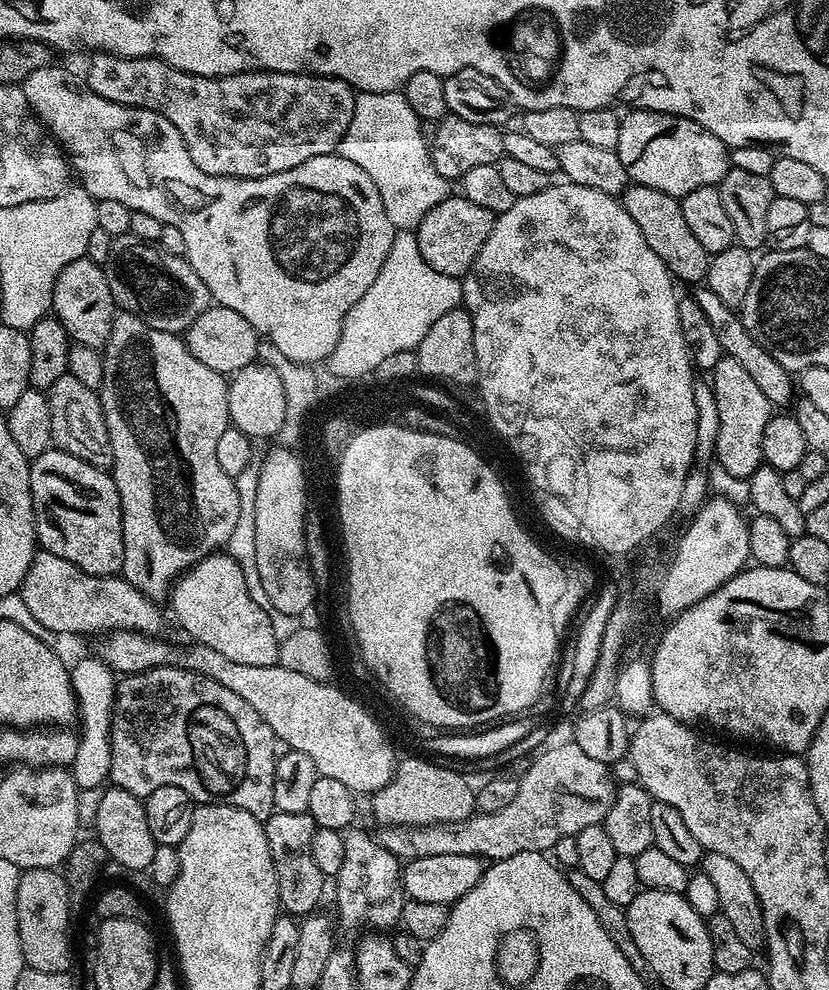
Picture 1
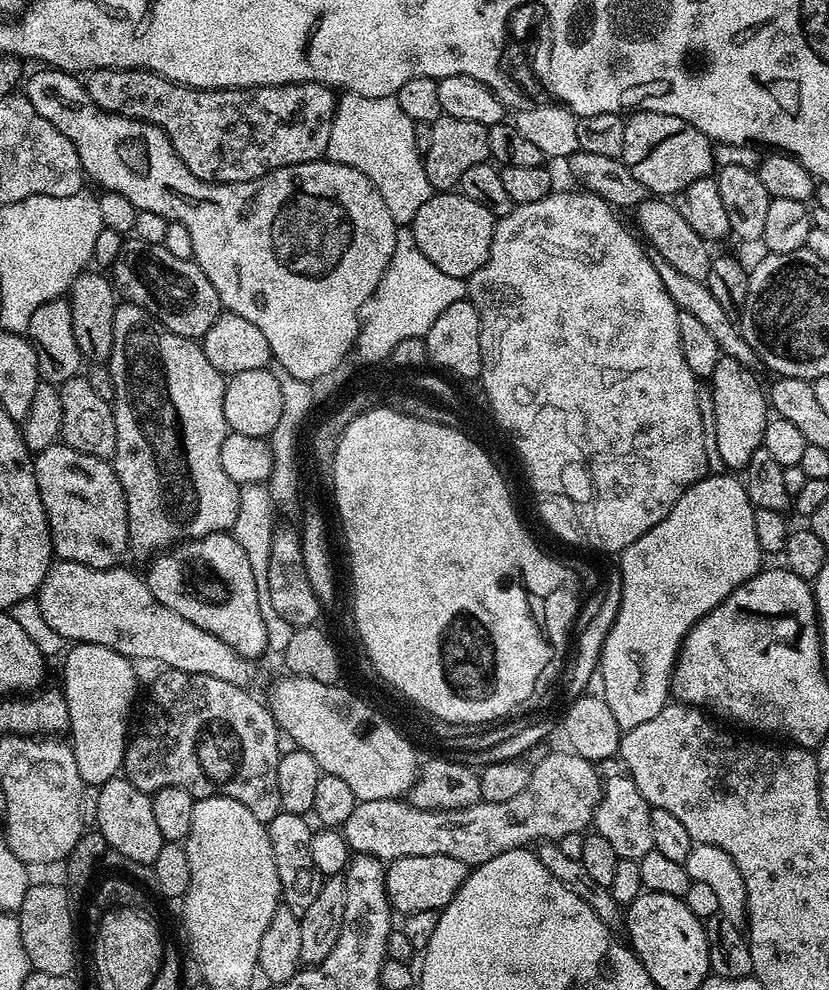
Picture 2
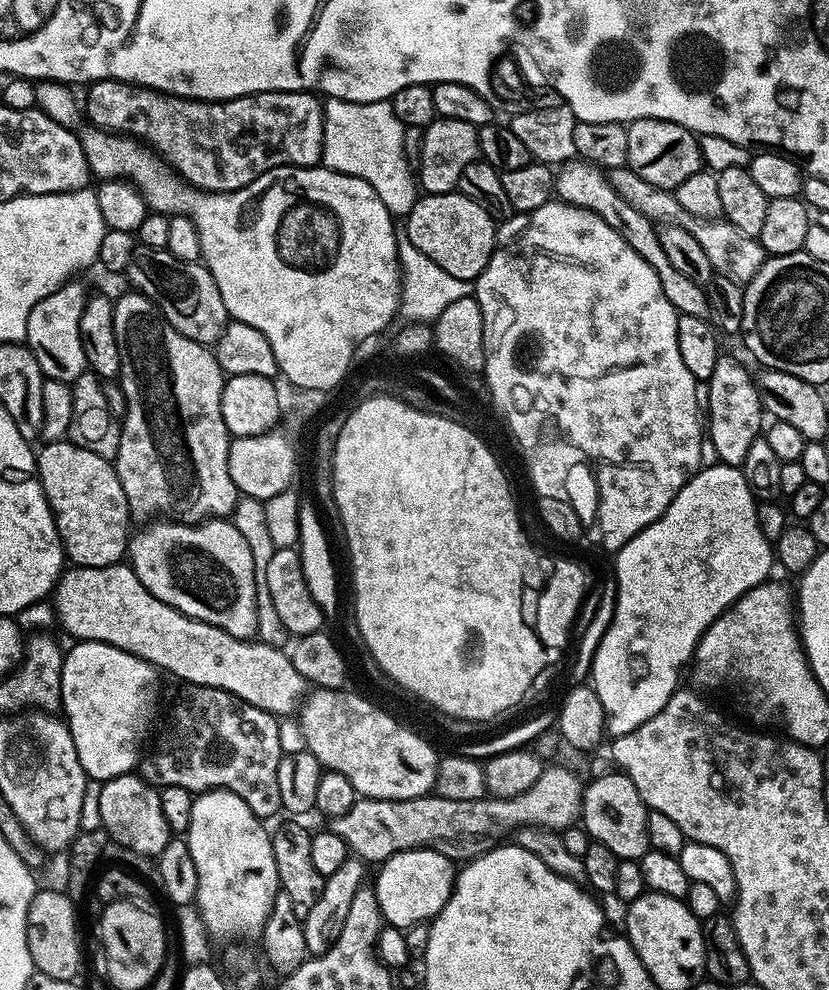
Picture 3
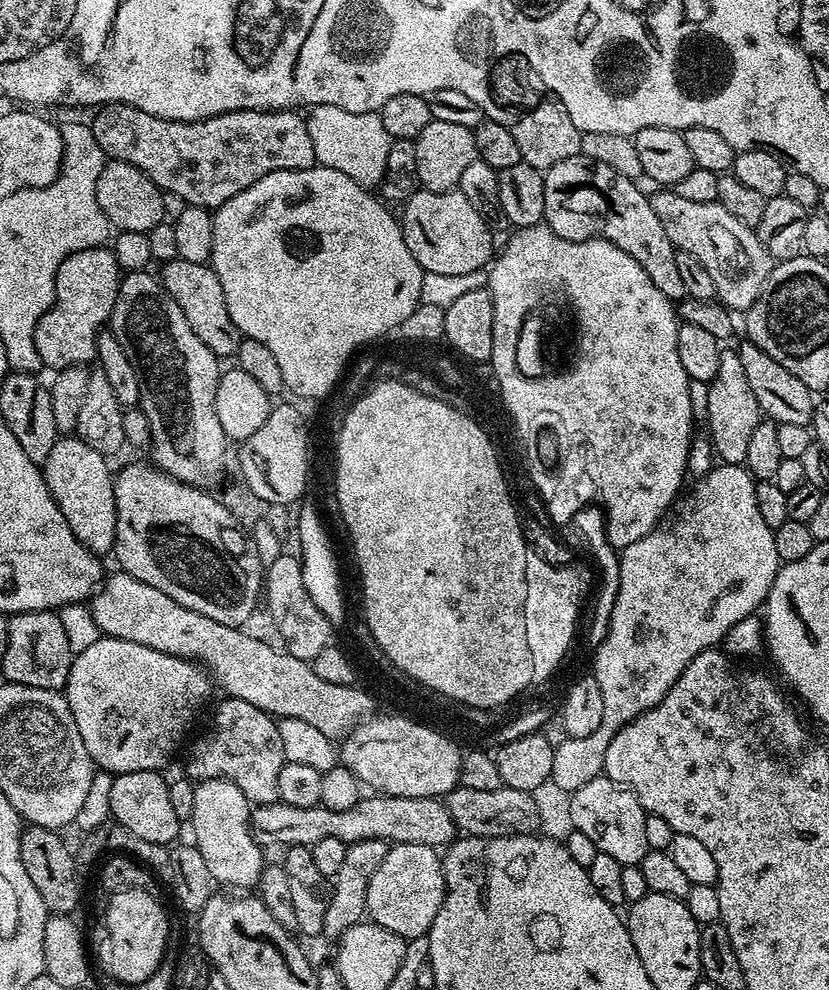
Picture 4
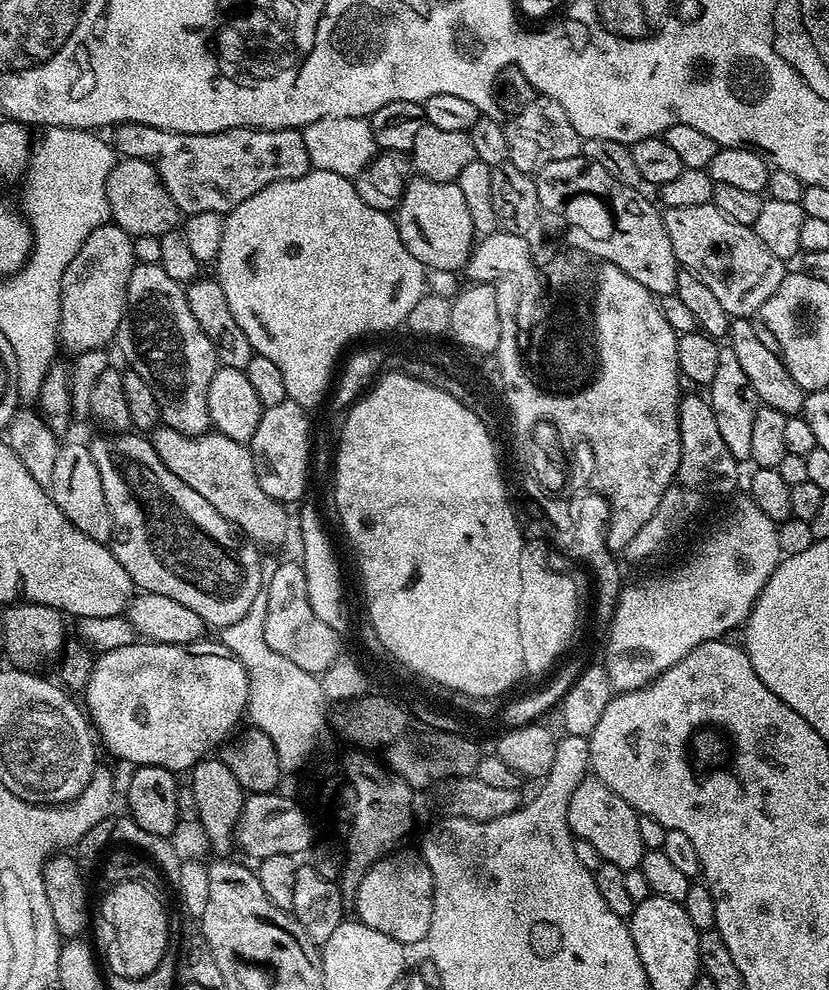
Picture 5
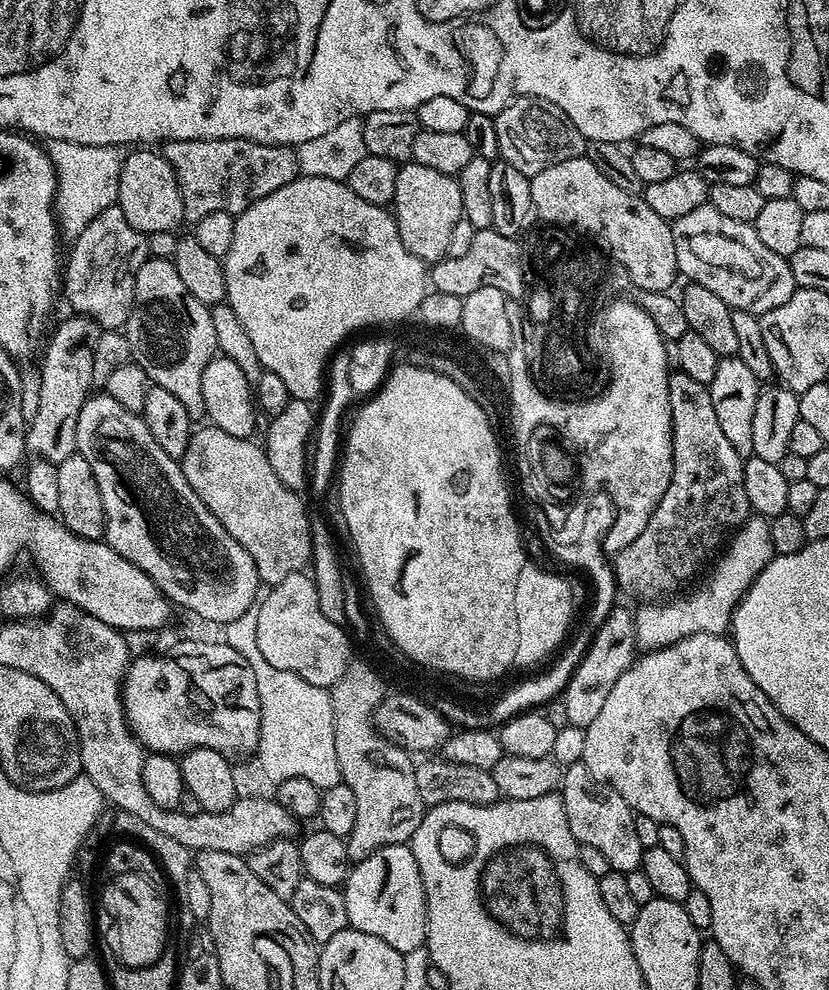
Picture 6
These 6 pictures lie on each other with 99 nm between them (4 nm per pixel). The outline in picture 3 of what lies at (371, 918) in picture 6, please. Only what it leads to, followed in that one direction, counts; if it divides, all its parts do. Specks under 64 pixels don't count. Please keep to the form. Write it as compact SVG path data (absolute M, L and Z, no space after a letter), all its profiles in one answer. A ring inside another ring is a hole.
M415 848L394 854L388 860L379 865L380 873L376 876L374 891L378 898L380 913L384 915L385 925L407 930L415 924L431 922L436 915L446 906L448 899L452 897L452 888L456 885L457 865L447 860L442 854L438 854L432 848Z

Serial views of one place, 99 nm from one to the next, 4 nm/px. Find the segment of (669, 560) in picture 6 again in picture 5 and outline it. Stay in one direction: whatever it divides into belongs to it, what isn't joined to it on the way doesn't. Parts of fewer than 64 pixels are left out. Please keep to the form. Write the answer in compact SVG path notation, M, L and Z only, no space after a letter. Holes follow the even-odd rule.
M688 394L681 395L678 410L678 430L680 431L680 461L678 470L666 490L662 494L662 502L658 502L656 514L630 538L623 550L625 557L632 560L648 560L656 556L672 540L672 535L683 524L688 524L711 500L719 496L728 496L736 488L736 468L738 461L726 450L726 442L722 438L718 426L711 423L706 415L706 404L703 399L695 400Z

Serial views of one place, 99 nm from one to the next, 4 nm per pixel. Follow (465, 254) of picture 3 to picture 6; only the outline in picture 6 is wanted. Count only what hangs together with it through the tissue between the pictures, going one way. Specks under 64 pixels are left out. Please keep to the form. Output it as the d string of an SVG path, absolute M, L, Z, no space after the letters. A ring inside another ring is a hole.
M404 162L396 169L397 181L394 185L394 196L391 207L394 209L394 219L398 226L398 234L410 250L419 260L435 262L443 260L449 255L452 244L452 235L456 227L462 224L464 211L462 210L462 190L458 186L455 176L447 176L438 170L430 170L430 166L422 166L415 162Z

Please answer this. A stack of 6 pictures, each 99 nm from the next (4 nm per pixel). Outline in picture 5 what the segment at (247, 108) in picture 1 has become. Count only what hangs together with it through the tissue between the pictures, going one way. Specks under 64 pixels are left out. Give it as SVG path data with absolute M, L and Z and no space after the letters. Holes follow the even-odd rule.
M117 124L114 132L115 151L124 158L150 162L185 217L203 212L233 212L258 190L313 171L303 131L295 128L231 128L214 134L178 134L145 124Z

